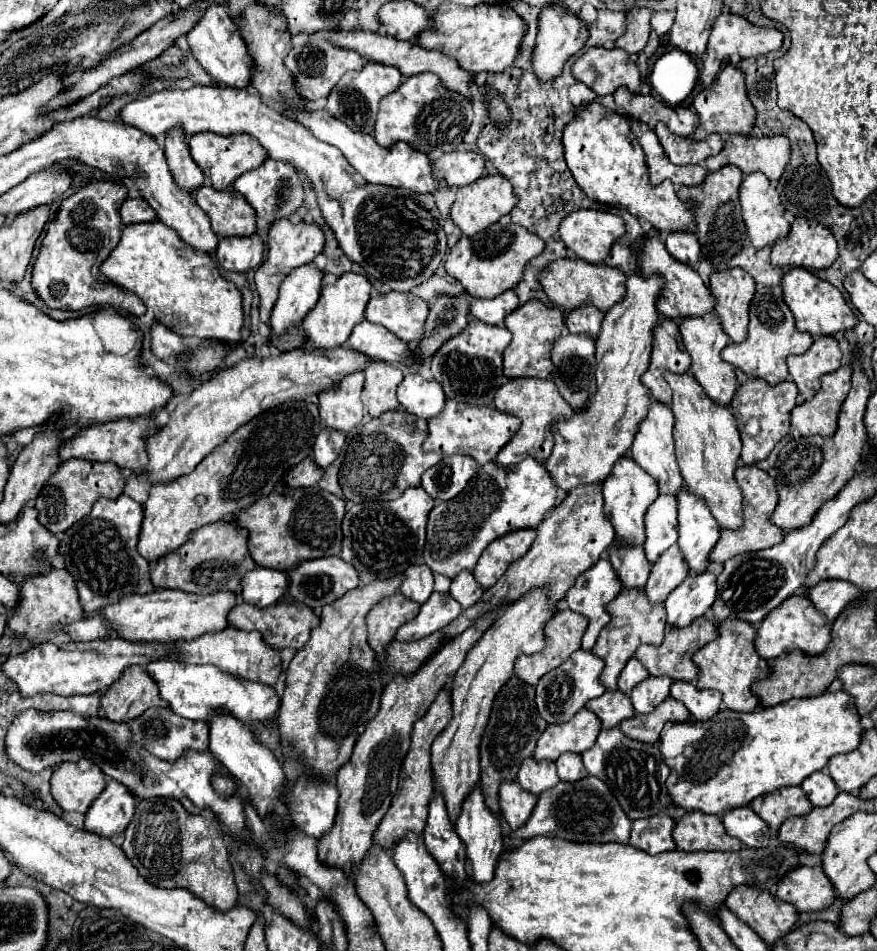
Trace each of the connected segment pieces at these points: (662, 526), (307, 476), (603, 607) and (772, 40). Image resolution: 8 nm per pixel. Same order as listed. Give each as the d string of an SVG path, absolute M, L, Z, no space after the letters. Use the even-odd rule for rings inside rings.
M659 496L645 514L647 540L643 544L649 564L677 542L677 500L669 496Z
M305 460L299 462L297 466L293 466L293 470L289 470L289 474L285 476L287 486L291 488L307 488L307 486L315 486L321 480L323 472L317 470L317 466L313 466L313 460Z
M603 556L597 566L591 566L585 570L585 574L581 574L581 578L577 578L573 590L569 590L565 596L567 606L589 620L589 626L583 634L583 650L591 650L599 632L611 622L607 604L617 598L621 590L623 586L617 574L613 574L613 566Z
M723 12L713 24L711 38L709 38L709 44L707 44L707 52L703 56L703 68L701 68L699 78L701 78L703 86L705 86L705 80L709 80L709 84L711 84L715 80L715 76L719 74L723 60L727 60L731 54L739 54L741 58L755 58L755 56L779 50L781 44L783 44L783 34L777 28L759 28L759 26L751 24L749 20L737 16L737 14Z

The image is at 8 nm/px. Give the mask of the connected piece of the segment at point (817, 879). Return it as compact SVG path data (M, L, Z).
M801 866L779 882L775 896L783 902L791 902L799 912L821 912L831 906L837 892L821 866Z

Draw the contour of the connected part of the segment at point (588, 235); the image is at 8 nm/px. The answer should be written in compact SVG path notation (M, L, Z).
M577 210L561 222L559 234L573 256L591 264L601 264L611 254L613 244L625 234L625 224L617 214Z

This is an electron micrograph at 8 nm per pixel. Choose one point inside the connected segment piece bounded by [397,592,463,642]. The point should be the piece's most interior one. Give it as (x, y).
(440, 609)

